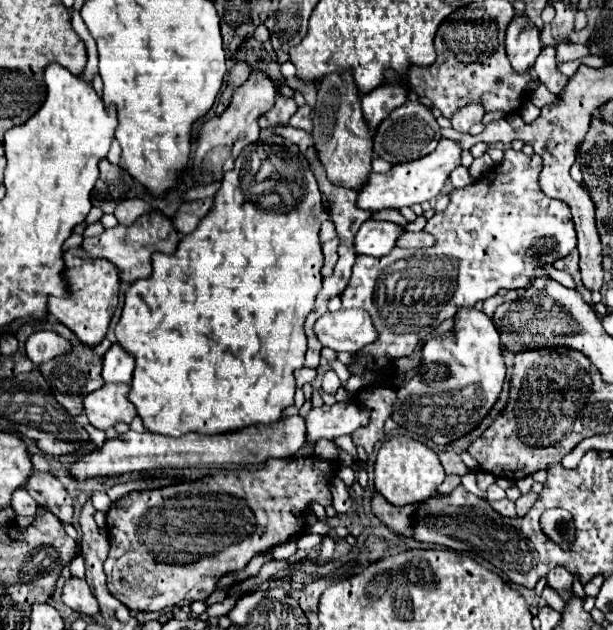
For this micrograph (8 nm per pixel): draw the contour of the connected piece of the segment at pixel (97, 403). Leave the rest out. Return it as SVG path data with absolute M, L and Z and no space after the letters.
M104 385L96 393L84 397L84 411L92 427L106 431L116 423L130 425L136 417L136 407L128 401L128 385Z

